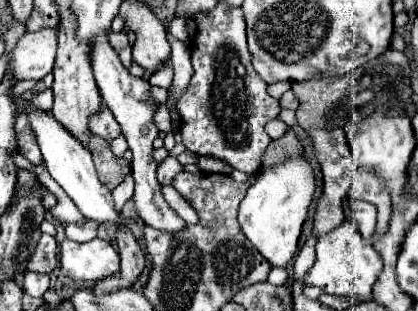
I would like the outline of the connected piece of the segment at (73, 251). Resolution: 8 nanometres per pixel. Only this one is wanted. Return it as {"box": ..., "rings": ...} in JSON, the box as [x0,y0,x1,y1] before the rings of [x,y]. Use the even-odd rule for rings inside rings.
{"box":[61,238,121,282],"rings":[[[101,238],[89,242],[65,240],[61,244],[61,270],[75,280],[97,282],[121,270],[119,254],[113,244]]]}

